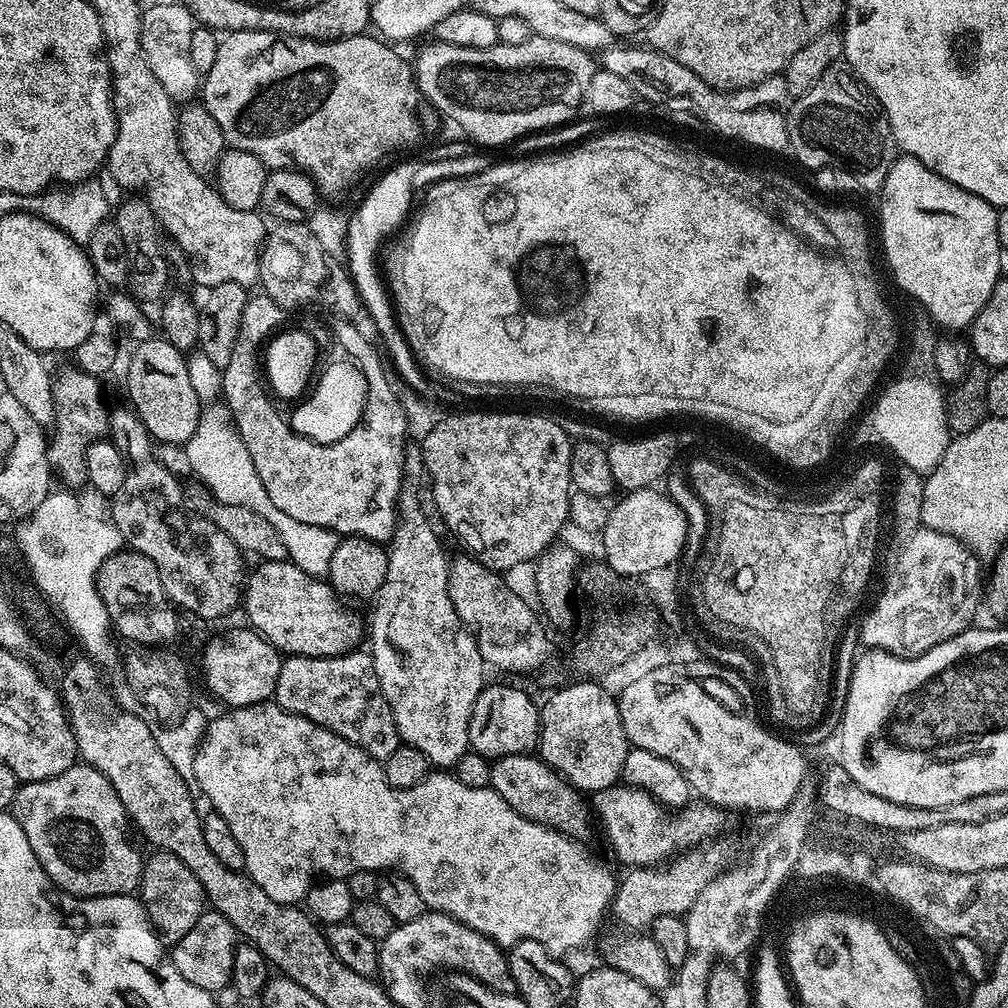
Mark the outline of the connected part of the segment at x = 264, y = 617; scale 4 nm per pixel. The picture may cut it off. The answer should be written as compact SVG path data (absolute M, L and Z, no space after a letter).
M289 559L265 560L257 565L253 572L251 569L247 573L242 589L242 609L248 616L249 625L266 637L277 652L288 656L342 656L361 647L360 639L366 636L365 621L363 624L359 614L344 605L347 603L332 589L331 584L306 574Z

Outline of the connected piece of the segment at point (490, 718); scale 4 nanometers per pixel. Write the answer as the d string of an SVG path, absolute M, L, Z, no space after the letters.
M489 683L480 691L468 723L468 743L479 756L499 758L531 753L540 743L540 708L512 684Z

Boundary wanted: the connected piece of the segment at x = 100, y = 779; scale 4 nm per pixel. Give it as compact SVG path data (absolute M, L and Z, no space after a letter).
M77 762L70 766L70 770L62 770L62 774L58 774L54 778L30 780L21 783L10 811L15 816L18 826L22 826L22 834L26 834L26 842L30 842L30 850L34 850L34 858L38 858L42 870L46 870L46 874L52 879L52 883L57 888L61 888L64 892L69 892L71 896L79 896L81 898L87 898L89 896L127 896L139 889L140 879L144 873L145 857L143 855L139 856L136 853L135 846L128 841L128 828L130 832L128 814L124 811L124 807L114 790L114 786L110 786L108 779L96 768L91 768L89 764L83 762Z

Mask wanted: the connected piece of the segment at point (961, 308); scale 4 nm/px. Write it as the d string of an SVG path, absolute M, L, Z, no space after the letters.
M907 154L897 155L890 166L890 174L886 174L886 182L878 199L880 240L884 243L884 256L888 259L888 268L897 286L925 308L923 311L937 329L967 329L982 306L986 306L986 298L990 298L996 283L1002 279L997 209L978 194L970 194L962 190L962 186L954 186L954 182L942 178L918 162L918 158Z

